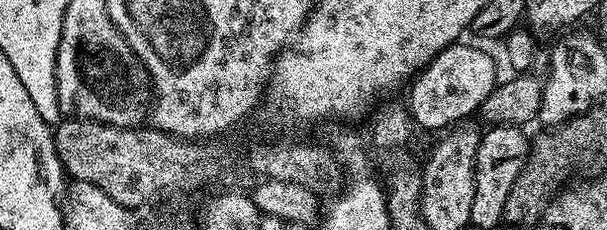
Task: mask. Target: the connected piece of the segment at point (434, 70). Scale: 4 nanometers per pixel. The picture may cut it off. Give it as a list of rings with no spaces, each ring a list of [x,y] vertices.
[[[453,44],[447,46],[438,56],[430,60],[415,78],[411,79],[412,102],[410,113],[422,129],[431,128],[431,122],[439,118],[452,118],[456,110],[460,114],[475,111],[490,96],[492,87],[497,85],[496,70],[492,67],[492,58],[484,50],[475,50],[472,46]]]

